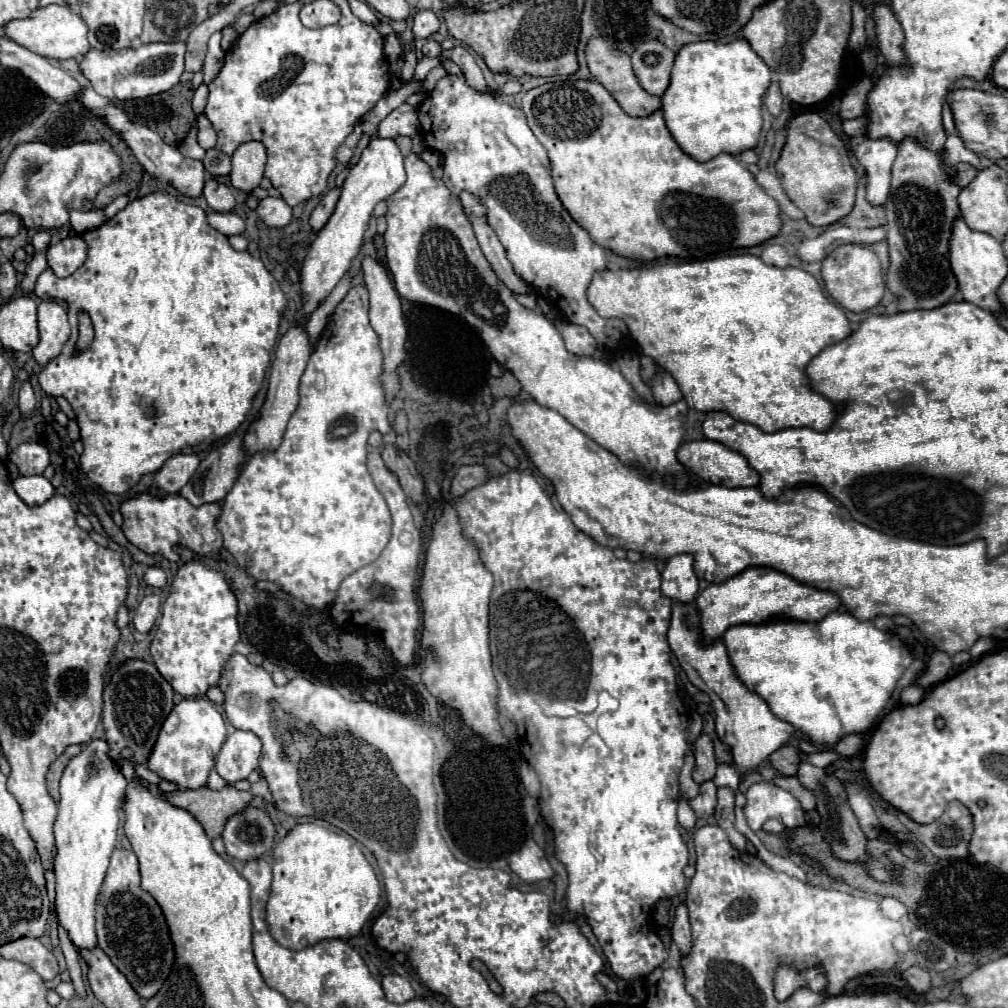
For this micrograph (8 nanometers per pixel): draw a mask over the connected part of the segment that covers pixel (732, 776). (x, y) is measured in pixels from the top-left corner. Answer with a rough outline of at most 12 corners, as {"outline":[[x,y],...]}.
{"outline":[[728,764],[718,765],[712,781],[718,787],[738,791],[739,777]]}

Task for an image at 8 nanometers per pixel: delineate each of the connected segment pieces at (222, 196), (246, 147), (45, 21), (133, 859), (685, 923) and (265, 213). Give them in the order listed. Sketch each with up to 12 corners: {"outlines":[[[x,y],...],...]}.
{"outlines":[[[208,179],[204,197],[214,211],[228,213],[234,207],[230,187]],[[262,141],[232,153],[230,183],[240,191],[260,185],[266,165]],[[66,5],[38,7],[4,33],[48,59],[90,49],[88,27]],[[114,849],[96,907],[98,947],[140,999],[174,945],[134,851]],[[686,905],[676,909],[672,939],[682,957],[692,949]],[[278,197],[256,207],[266,227],[286,227],[292,209]]]}

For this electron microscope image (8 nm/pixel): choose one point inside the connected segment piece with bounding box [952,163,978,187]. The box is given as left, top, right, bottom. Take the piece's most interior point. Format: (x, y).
(967, 172)

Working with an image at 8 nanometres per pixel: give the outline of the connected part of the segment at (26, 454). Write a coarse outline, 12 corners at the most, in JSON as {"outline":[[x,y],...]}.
{"outline":[[22,443],[10,453],[20,475],[42,475],[50,455],[42,443]]}

